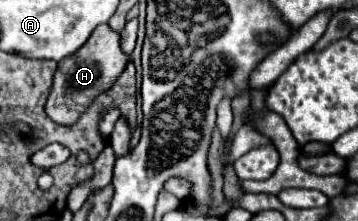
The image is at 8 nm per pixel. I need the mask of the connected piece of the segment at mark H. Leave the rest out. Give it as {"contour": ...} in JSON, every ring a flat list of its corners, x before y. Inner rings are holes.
{"contour":[[99,25,95,33,91,33,91,41,79,49,79,53,73,53,71,57,59,61,59,67,53,77,53,87,49,93,49,99,45,103,45,113,59,125,73,125,79,121,79,117,87,111,91,101,105,93,121,75,125,69,129,57,121,53,119,45,119,33,111,31,109,25]]}

